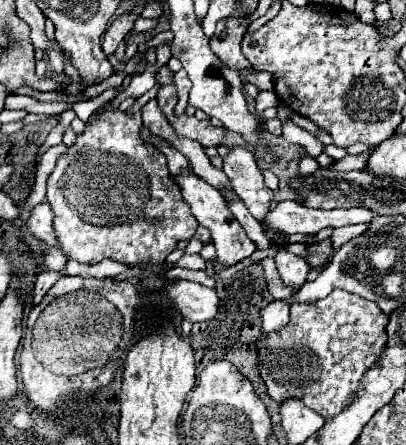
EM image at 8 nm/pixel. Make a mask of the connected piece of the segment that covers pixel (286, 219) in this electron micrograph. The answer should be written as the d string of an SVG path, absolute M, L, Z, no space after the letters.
M281 201L267 211L267 221L261 221L263 231L275 233L319 233L327 227L345 227L353 223L371 223L377 213L371 209L307 209L297 201Z

